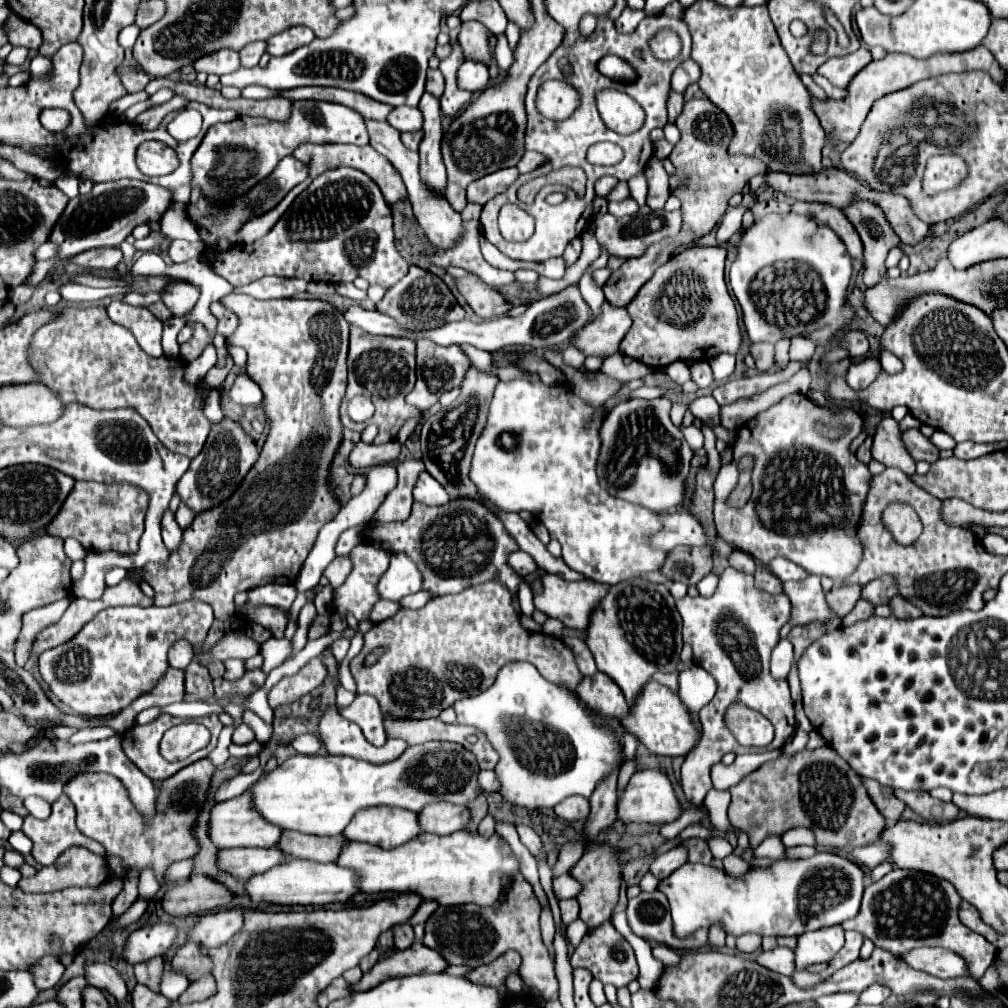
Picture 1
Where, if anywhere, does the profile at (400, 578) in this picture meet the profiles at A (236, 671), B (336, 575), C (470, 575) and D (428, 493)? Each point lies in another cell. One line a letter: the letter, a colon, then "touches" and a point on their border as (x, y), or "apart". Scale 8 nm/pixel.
A: apart
B: apart
C: touches (415, 564)
D: apart

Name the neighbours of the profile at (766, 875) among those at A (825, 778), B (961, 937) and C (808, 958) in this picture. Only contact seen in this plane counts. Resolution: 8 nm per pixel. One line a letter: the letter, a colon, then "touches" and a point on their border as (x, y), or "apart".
A: touches (825, 849)
B: touches (859, 907)
C: touches (819, 929)

